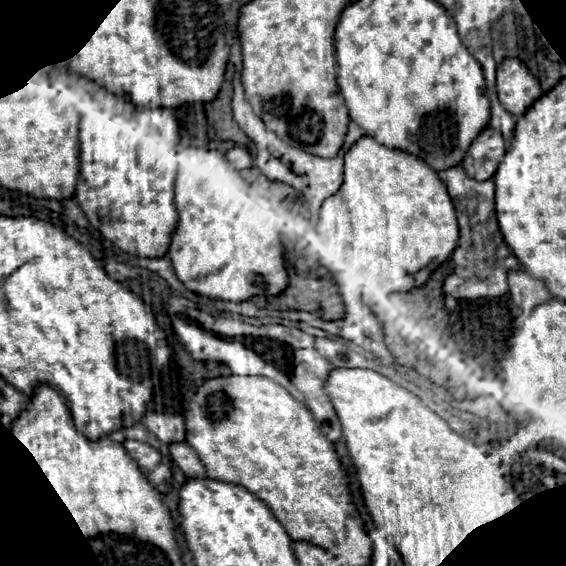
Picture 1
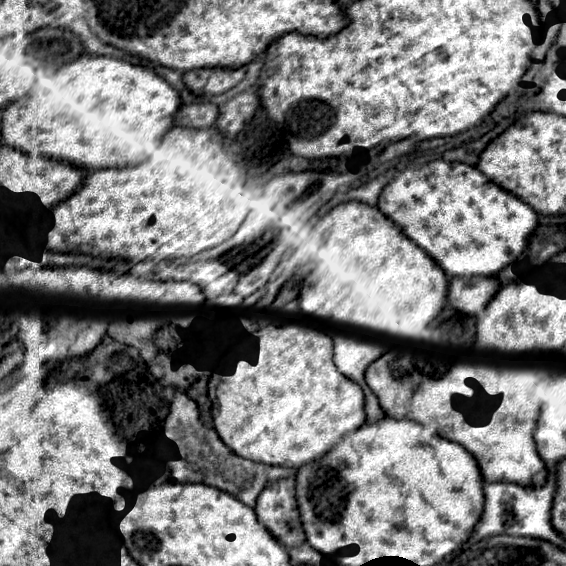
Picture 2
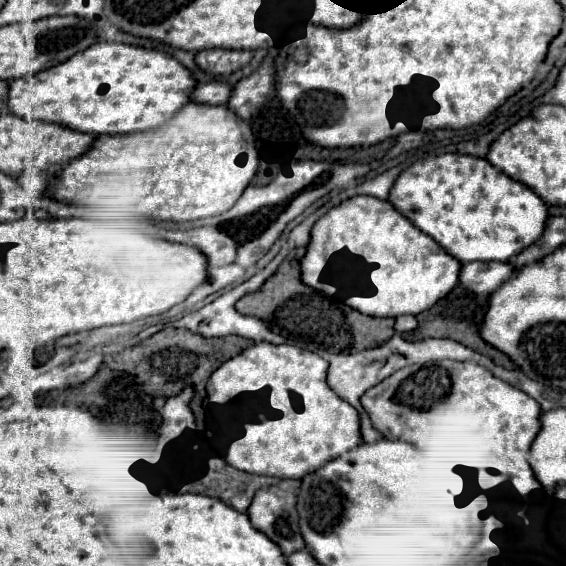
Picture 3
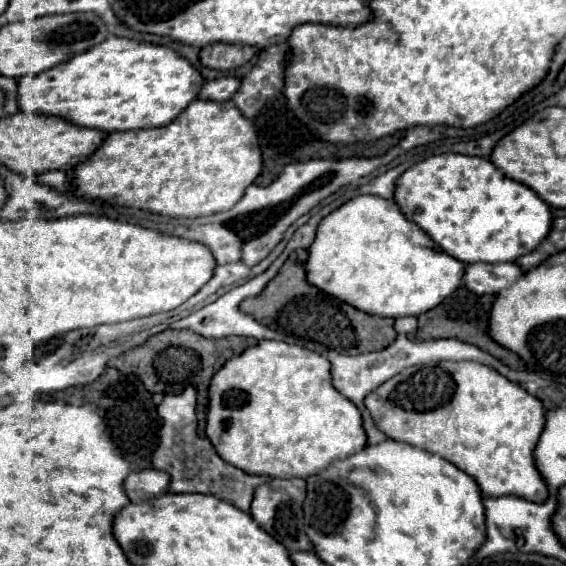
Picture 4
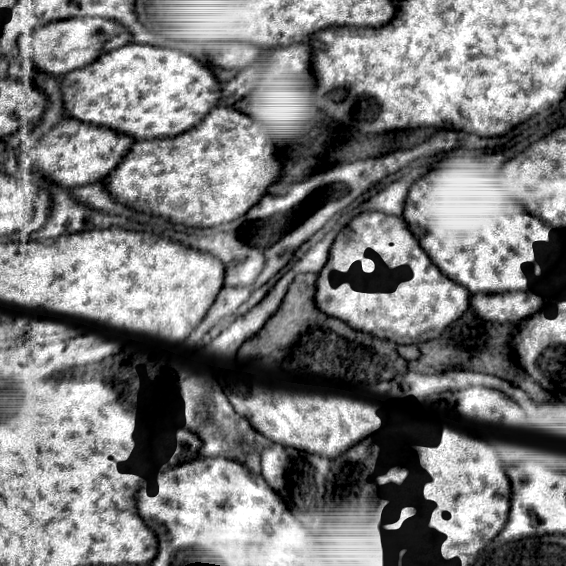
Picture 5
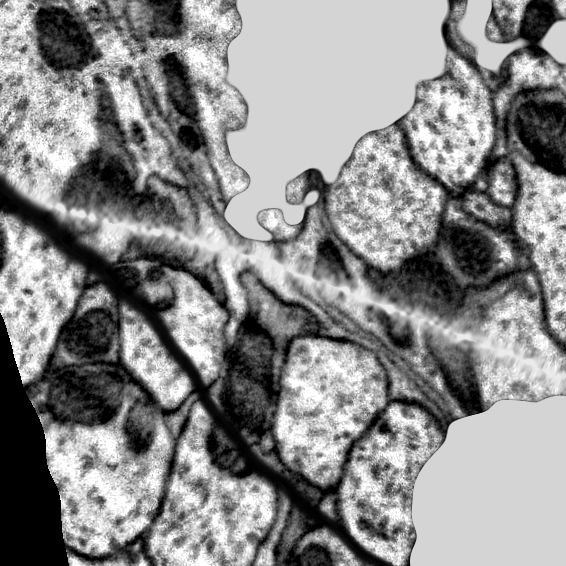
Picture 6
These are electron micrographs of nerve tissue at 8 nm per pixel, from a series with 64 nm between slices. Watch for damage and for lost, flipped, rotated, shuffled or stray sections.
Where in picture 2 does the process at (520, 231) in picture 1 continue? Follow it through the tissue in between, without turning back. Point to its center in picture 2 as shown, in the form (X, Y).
(206, 556)

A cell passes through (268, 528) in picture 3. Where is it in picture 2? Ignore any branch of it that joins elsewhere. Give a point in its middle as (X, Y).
(276, 508)

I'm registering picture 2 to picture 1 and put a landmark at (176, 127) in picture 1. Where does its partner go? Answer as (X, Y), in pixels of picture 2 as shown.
(458, 309)

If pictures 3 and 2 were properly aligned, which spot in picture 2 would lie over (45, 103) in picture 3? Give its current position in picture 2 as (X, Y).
(51, 128)

